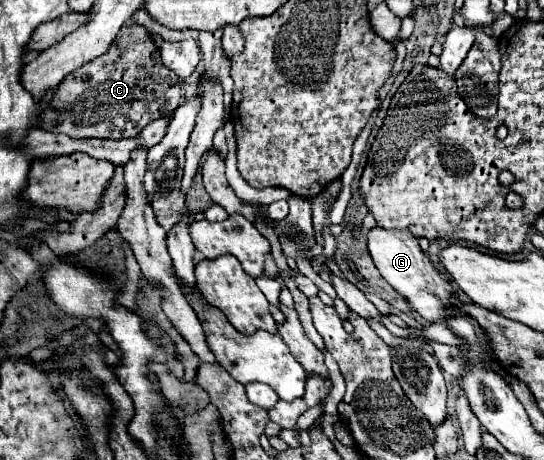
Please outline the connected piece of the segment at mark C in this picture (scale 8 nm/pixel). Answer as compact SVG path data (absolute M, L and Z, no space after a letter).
M127 20L115 42L109 46L107 54L79 66L79 70L73 70L51 94L47 102L47 108L39 116L39 128L49 132L61 132L71 138L131 138L137 136L149 122L157 118L167 118L179 104L181 104L181 80L175 72L163 66L159 48L153 42L151 34L135 24L133 20Z

